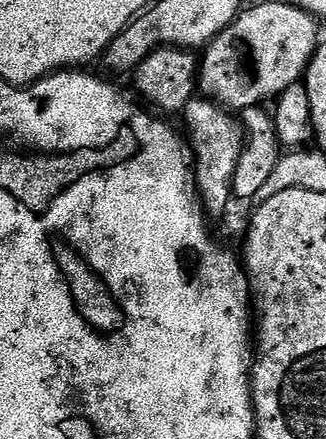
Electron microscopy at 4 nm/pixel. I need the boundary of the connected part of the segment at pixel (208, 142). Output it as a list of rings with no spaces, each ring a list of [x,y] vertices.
[[[195,98],[192,102],[190,99],[186,103],[186,133],[189,135],[191,153],[195,156],[196,187],[206,213],[215,219],[226,212],[227,205],[231,202],[231,178],[233,182],[243,160],[245,127],[232,111],[214,100],[204,98]]]

